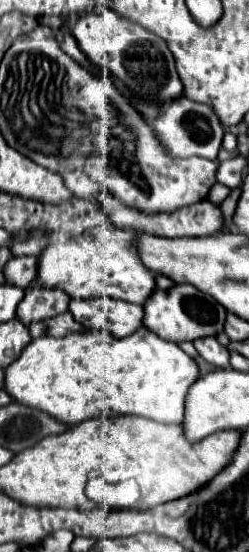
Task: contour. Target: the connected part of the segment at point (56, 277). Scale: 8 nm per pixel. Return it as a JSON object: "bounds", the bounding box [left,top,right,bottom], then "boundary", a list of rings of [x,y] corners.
{"bounds":[35,226,155,304],"boundary":[[[100,226],[89,236],[49,244],[39,256],[39,282],[35,284],[61,288],[71,298],[109,296],[135,304],[145,304],[145,300],[155,290],[153,272],[147,270],[139,258],[135,234]]]}

